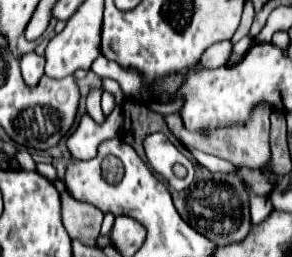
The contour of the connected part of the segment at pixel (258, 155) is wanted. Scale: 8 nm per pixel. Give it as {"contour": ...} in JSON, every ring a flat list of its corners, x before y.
{"contour":[[259,106,255,112,253,112,253,118,245,124,245,126,233,126,233,128,221,128,221,130,215,130,213,134,209,136,201,136,201,134,191,134,181,118,177,114,171,114,171,116,165,116,165,124,169,126,171,134,175,138,179,138,187,148,197,148,205,154,213,154,213,156,219,156,223,160,229,160,233,162,235,166,239,168,249,168,249,170,263,170,271,164,271,148,269,148,269,106]]}

